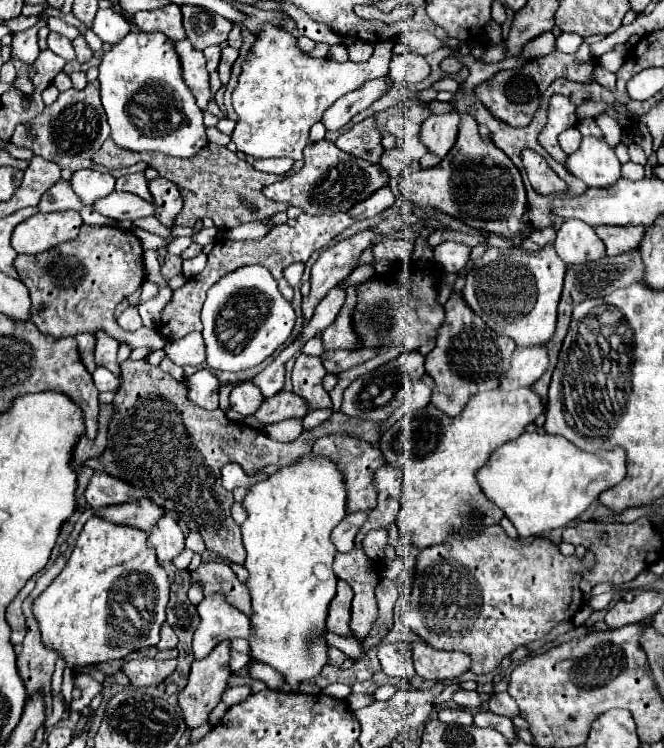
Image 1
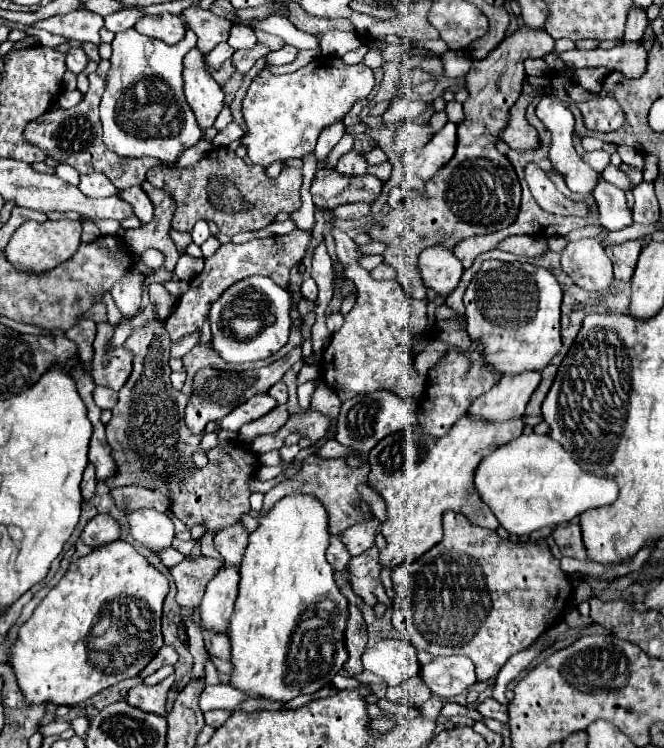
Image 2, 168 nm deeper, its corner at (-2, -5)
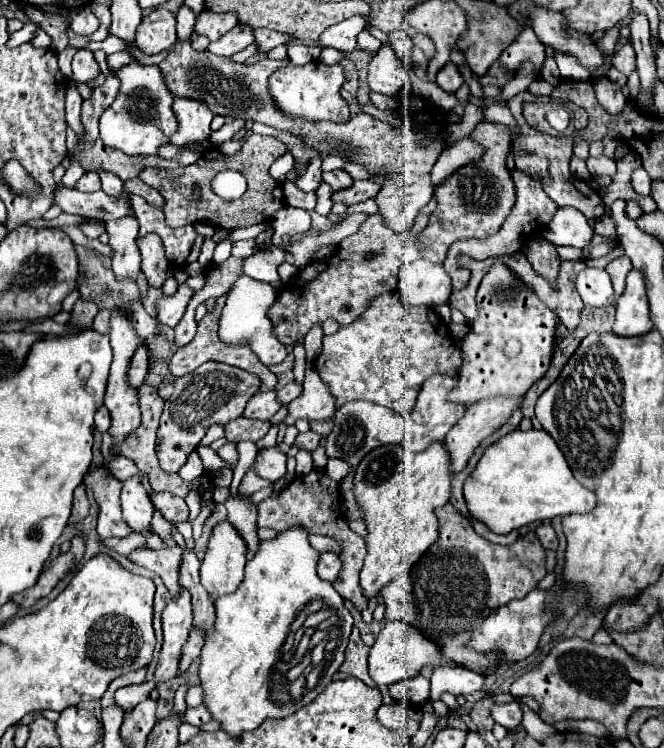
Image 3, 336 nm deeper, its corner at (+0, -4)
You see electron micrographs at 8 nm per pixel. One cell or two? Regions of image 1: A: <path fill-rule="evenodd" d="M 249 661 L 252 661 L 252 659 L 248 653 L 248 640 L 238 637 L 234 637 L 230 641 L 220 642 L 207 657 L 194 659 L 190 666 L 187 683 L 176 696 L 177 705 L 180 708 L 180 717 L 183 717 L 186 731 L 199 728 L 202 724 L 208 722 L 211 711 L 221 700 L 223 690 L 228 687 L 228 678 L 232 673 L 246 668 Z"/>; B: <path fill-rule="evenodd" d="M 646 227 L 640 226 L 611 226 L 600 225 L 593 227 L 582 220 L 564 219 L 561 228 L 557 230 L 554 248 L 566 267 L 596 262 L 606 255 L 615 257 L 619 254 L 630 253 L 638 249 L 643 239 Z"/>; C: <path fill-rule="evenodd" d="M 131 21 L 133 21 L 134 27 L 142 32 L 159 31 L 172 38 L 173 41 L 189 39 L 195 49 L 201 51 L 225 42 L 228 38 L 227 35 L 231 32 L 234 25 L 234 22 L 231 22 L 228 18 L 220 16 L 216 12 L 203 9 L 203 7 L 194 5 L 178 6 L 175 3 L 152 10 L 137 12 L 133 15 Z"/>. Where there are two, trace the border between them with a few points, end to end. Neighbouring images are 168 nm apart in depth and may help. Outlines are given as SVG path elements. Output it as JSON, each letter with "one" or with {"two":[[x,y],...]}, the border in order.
{"A":{"two":[[228,641],[227,650],[229,658],[227,664],[232,672]]},"B":{"two":[[596,227],[595,233],[603,243],[606,254]]},"C":{"two":[[180,6],[181,23],[186,38]]}}

